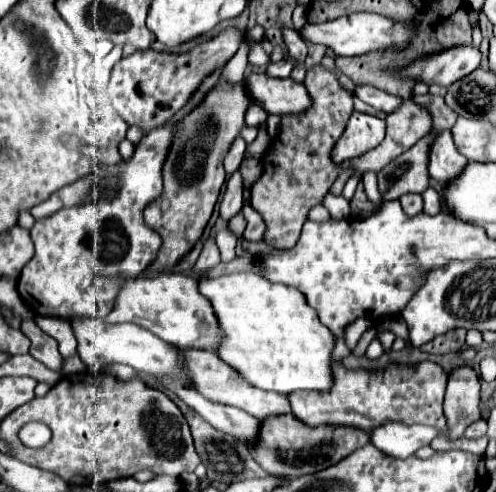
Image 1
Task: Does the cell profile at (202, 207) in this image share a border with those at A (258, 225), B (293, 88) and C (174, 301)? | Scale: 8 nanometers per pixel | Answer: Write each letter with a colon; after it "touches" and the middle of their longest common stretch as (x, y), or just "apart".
A: apart
B: touches (247, 92)
C: touches (157, 271)

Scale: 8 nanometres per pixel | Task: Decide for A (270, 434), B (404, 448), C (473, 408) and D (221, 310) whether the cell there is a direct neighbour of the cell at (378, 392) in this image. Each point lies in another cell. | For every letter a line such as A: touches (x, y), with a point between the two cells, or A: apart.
A: touches (328, 423)
B: touches (408, 424)
C: touches (442, 408)
D: touches (316, 389)

